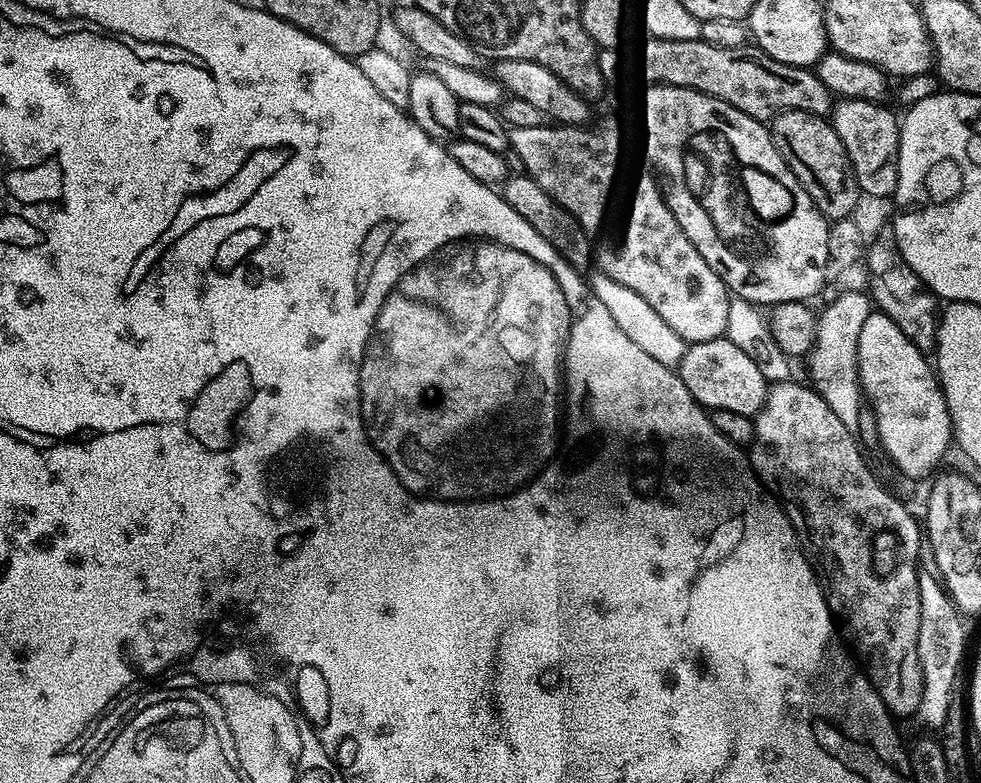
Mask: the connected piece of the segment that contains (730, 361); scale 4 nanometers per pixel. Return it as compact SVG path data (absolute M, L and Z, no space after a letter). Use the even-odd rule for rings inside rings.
M727 338L689 343L680 360L678 371L682 382L701 406L708 410L733 412L749 418L755 417L766 402L770 381L758 370L758 362Z

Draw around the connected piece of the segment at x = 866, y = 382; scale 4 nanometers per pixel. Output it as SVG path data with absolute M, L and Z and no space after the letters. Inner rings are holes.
M873 310L862 325L862 334L858 338L858 366L861 389L871 411L872 408L876 411L874 427L880 435L881 449L887 452L902 475L912 480L927 481L941 467L940 459L947 454L948 444L950 448L954 440L946 398L929 357L914 342L910 342L906 334L902 334L900 327L885 312Z

